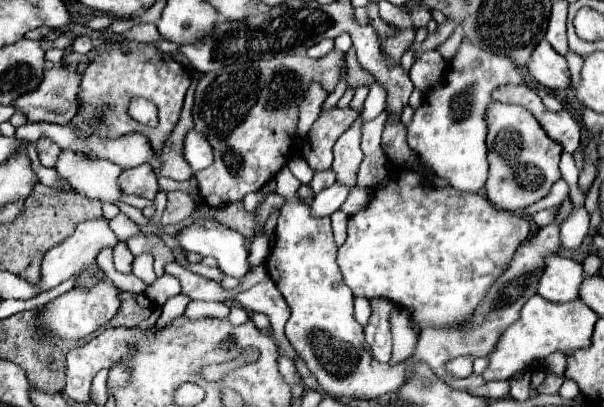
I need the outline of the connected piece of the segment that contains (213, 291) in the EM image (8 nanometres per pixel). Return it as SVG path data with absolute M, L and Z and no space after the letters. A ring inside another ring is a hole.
M177 262L165 264L165 273L175 276L181 281L181 294L190 297L190 300L223 300L221 286L213 280L197 276Z

